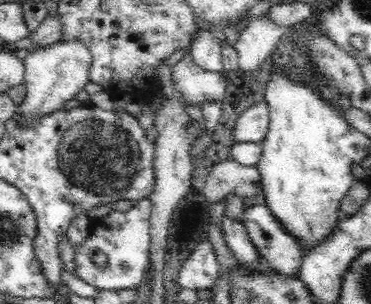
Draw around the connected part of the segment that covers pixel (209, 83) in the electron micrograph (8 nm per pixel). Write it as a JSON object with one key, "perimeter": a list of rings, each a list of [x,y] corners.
{"perimeter":[[[190,52],[171,66],[172,84],[184,100],[186,107],[202,109],[207,103],[222,102],[226,83],[220,72],[210,72],[197,65]]]}

